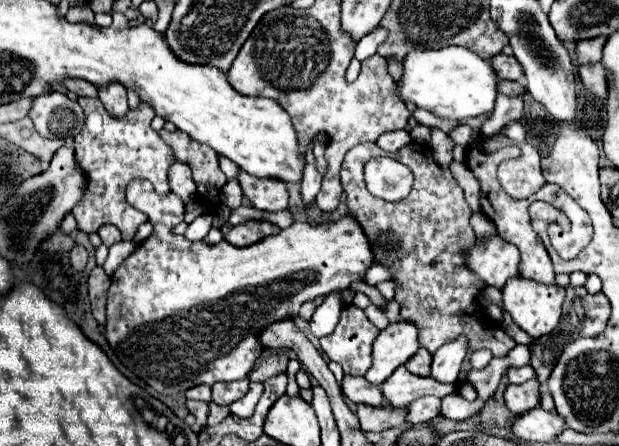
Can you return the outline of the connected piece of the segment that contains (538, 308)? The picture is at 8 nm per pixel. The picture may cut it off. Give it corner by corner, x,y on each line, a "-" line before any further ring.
517,276
517,280
509,280
503,288
503,308
511,314
513,322
521,330
525,330
533,340
539,340
541,336
555,330
561,318
563,300
565,300
565,288
535,284
535,280
523,280
521,276

